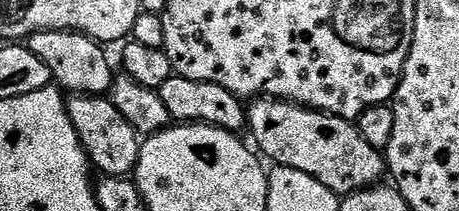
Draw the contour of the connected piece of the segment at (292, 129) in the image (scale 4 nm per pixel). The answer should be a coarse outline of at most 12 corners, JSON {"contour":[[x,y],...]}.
{"contour":[[272,97],[248,133],[339,195],[387,176],[354,121]]}

